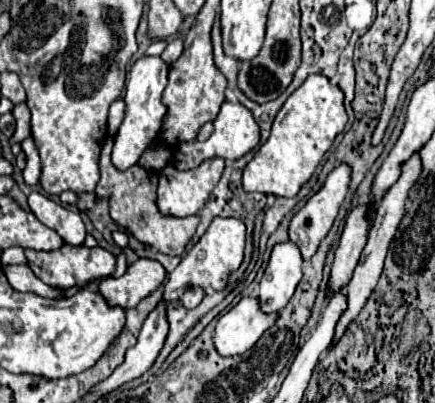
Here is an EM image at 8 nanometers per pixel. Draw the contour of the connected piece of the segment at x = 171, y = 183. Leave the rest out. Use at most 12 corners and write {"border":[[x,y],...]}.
{"border":[[219,157],[159,173],[157,207],[167,217],[197,215],[219,183]]}

